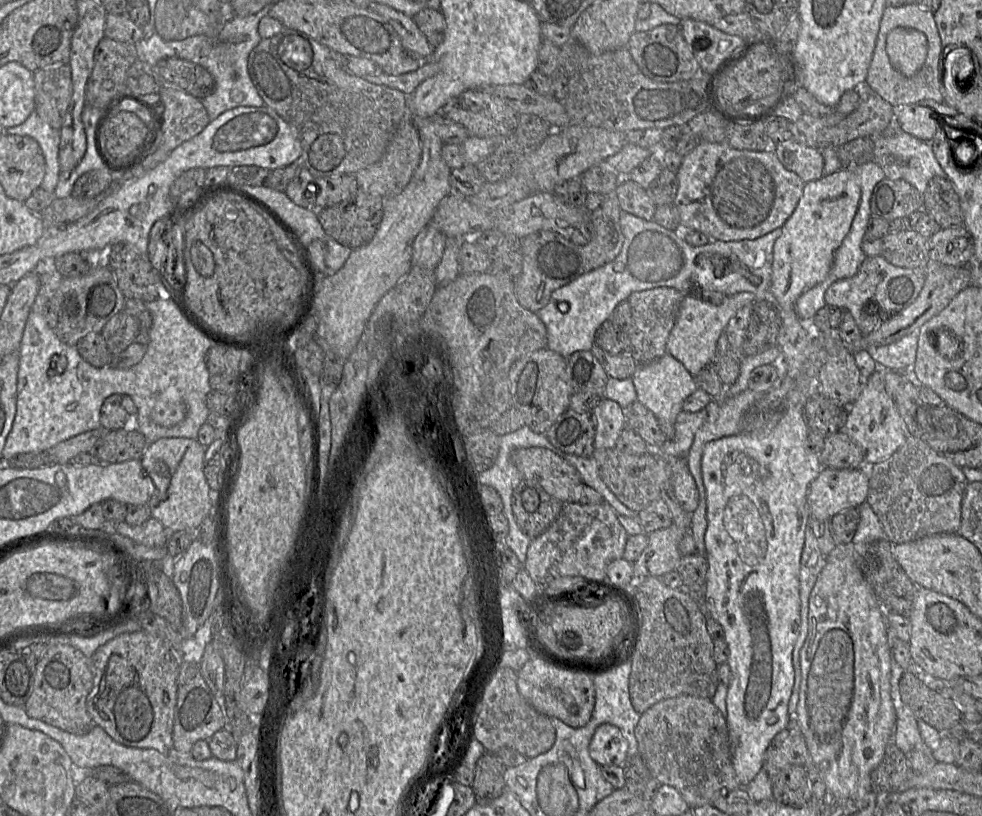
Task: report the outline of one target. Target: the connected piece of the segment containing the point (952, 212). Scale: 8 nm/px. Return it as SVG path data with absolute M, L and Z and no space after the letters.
M947 177L931 178L923 196L924 212L930 214L941 228L963 226L959 196Z

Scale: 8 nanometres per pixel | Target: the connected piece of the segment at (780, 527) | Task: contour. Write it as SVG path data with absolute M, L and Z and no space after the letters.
M801 403L789 405L780 420L772 430L757 430L751 433L739 433L725 436L708 442L703 450L701 472L706 490L707 505L707 530L705 533L706 559L708 561L708 573L704 586L704 600L708 607L708 617L716 620L725 631L725 640L728 644L729 666L731 668L731 682L727 694L727 724L730 734L732 762L738 777L740 787L746 787L754 777L763 769L764 755L772 739L781 732L790 722L788 704L794 686L794 668L792 653L799 636L800 616L800 567L801 557L805 544L805 530L811 516L807 506L807 492L813 480L821 472L823 466L816 453L809 446L807 436L808 426L803 418L803 406Z

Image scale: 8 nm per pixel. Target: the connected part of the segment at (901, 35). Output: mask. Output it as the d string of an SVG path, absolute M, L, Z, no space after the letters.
M897 27L887 36L886 51L892 66L904 76L912 77L925 63L928 40L916 29Z

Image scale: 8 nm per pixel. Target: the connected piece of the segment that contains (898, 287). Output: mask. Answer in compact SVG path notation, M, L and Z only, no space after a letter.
M881 255L866 257L853 277L837 280L828 287L825 292L825 303L849 312L862 336L867 336L887 317L911 305L922 290L925 279L925 268L897 267Z

